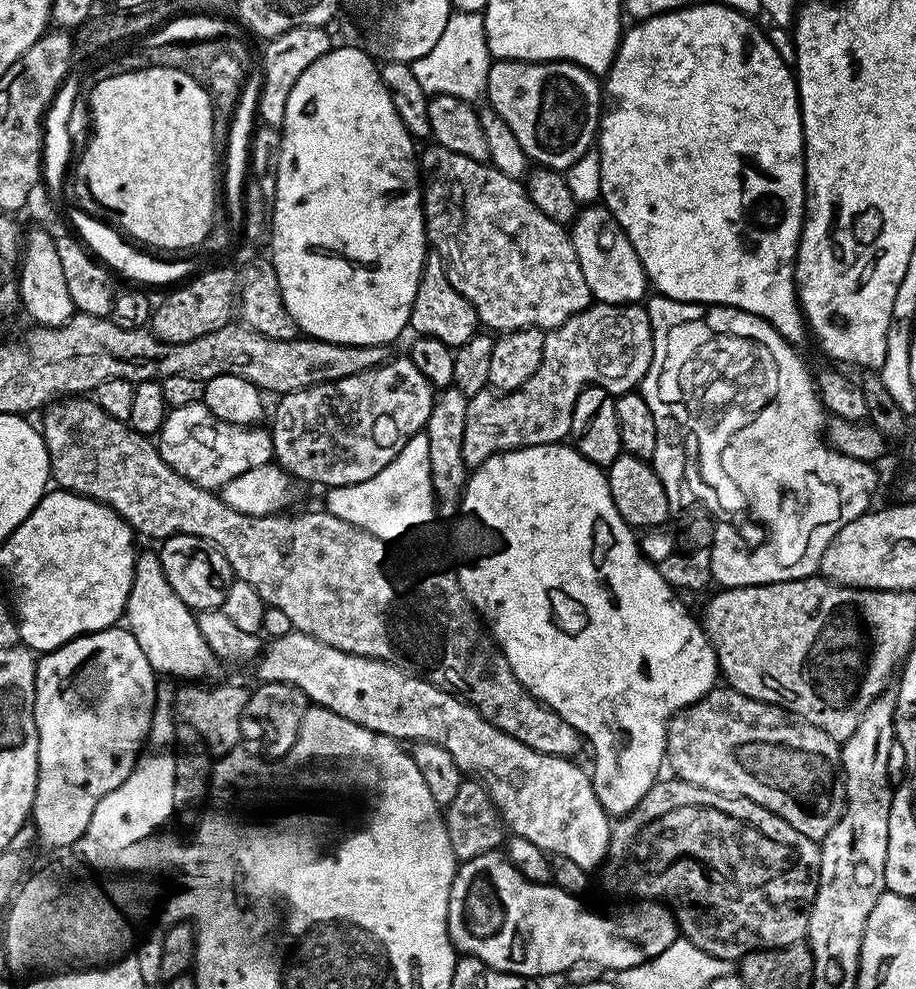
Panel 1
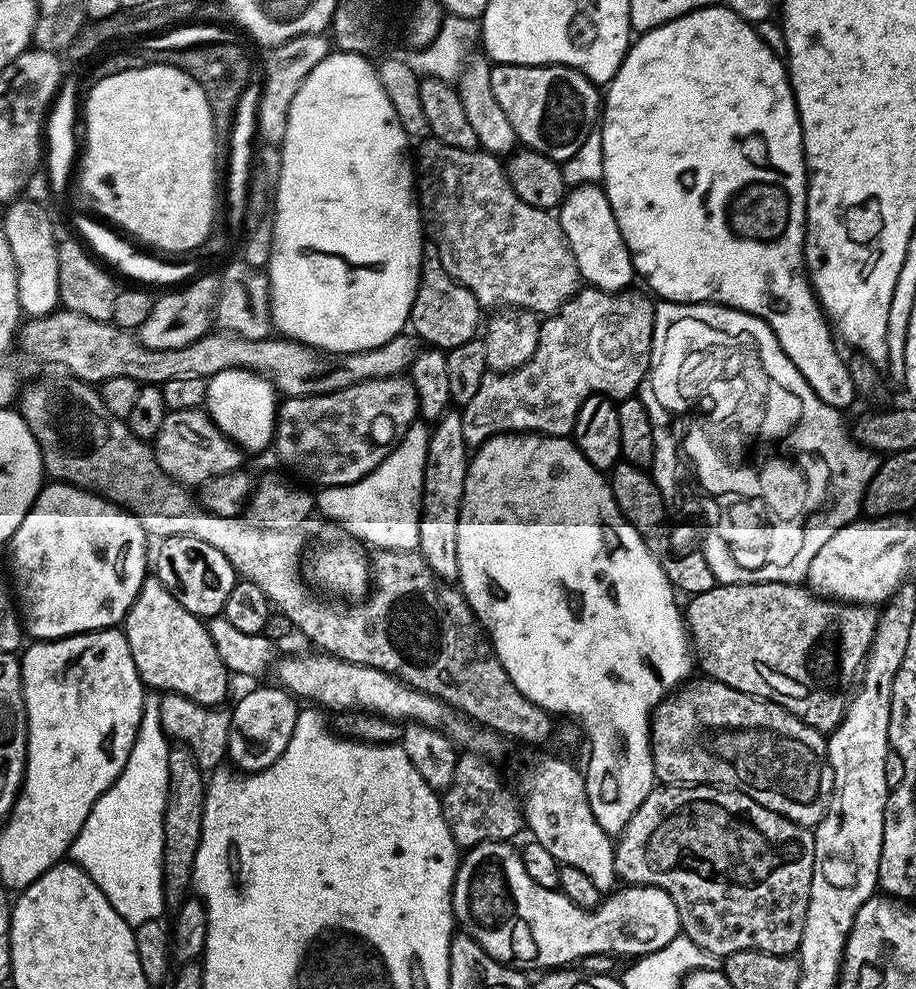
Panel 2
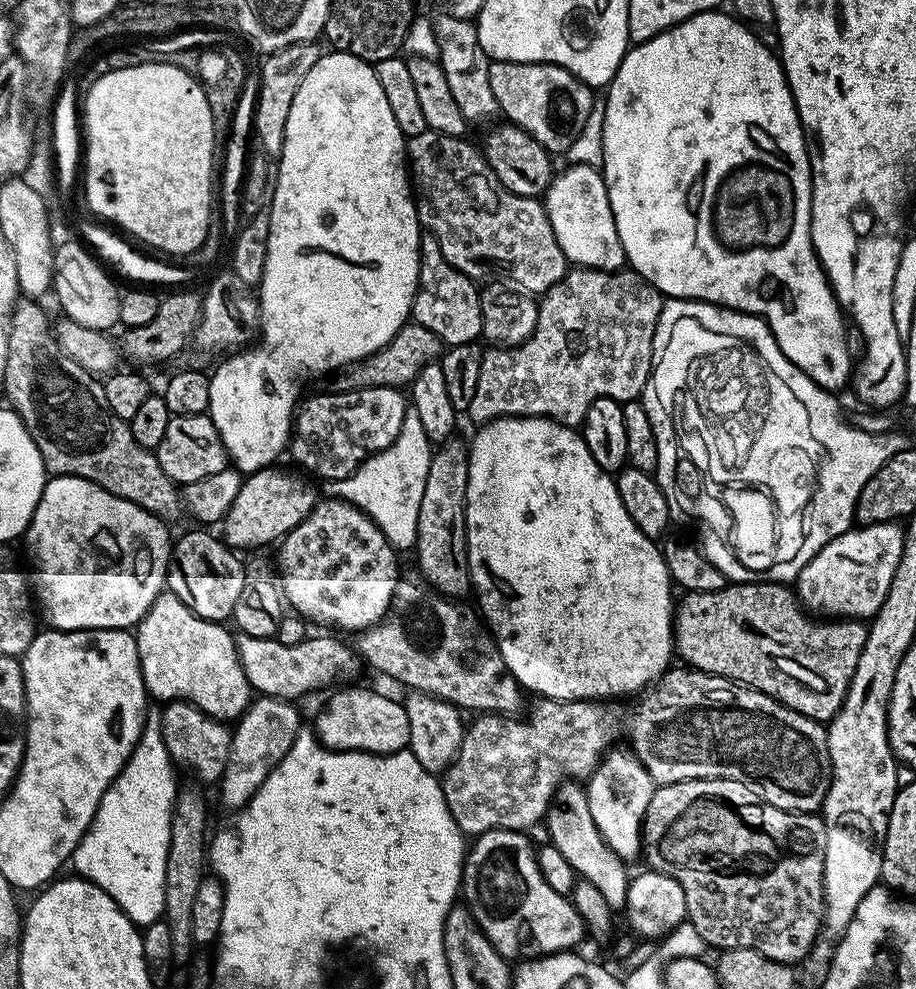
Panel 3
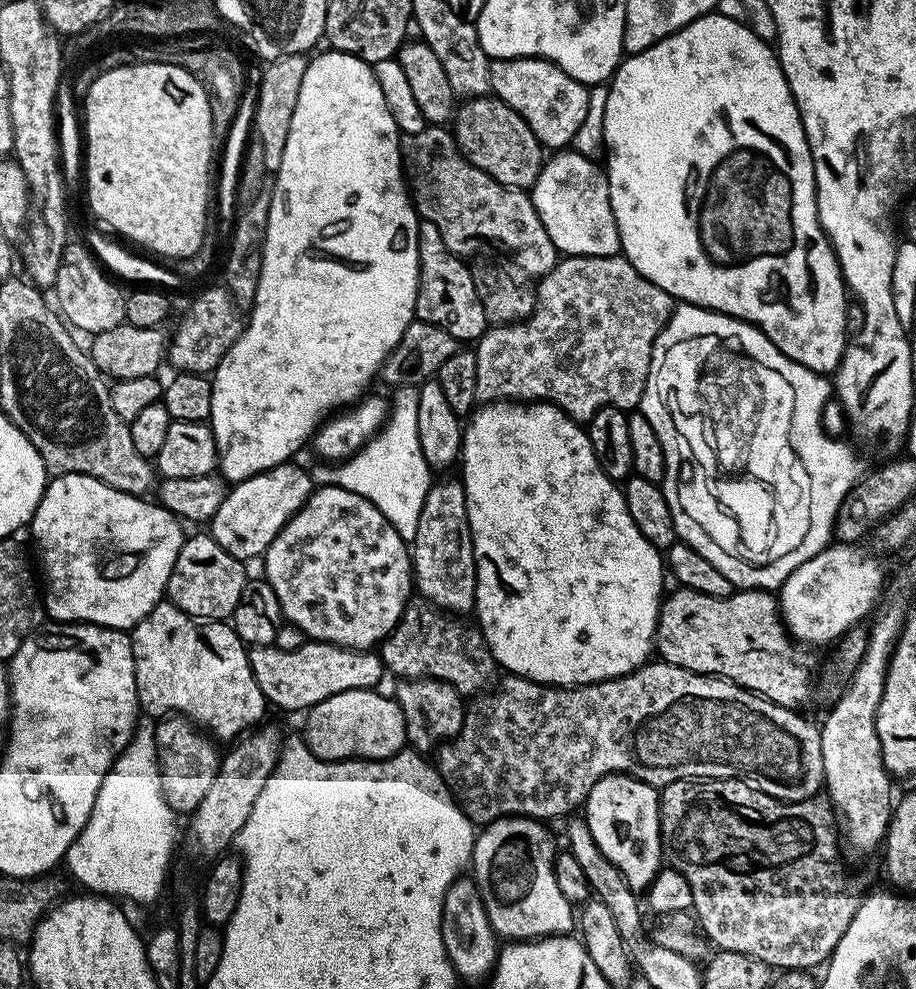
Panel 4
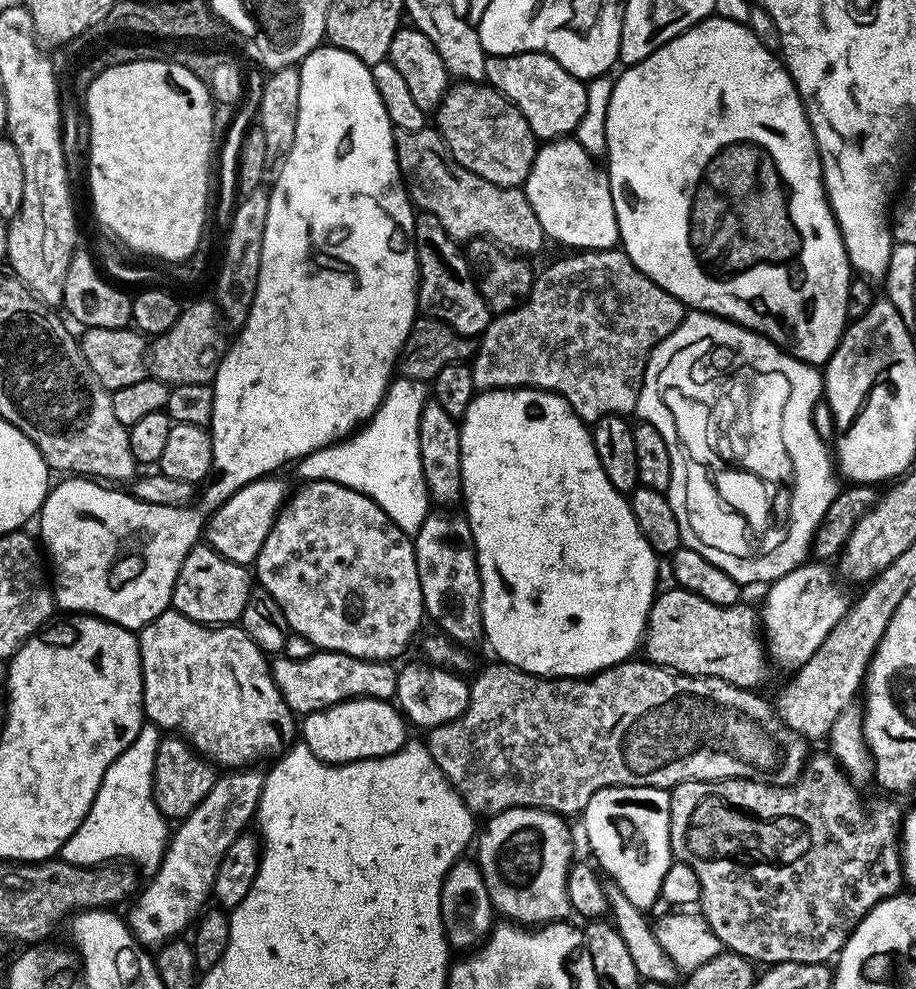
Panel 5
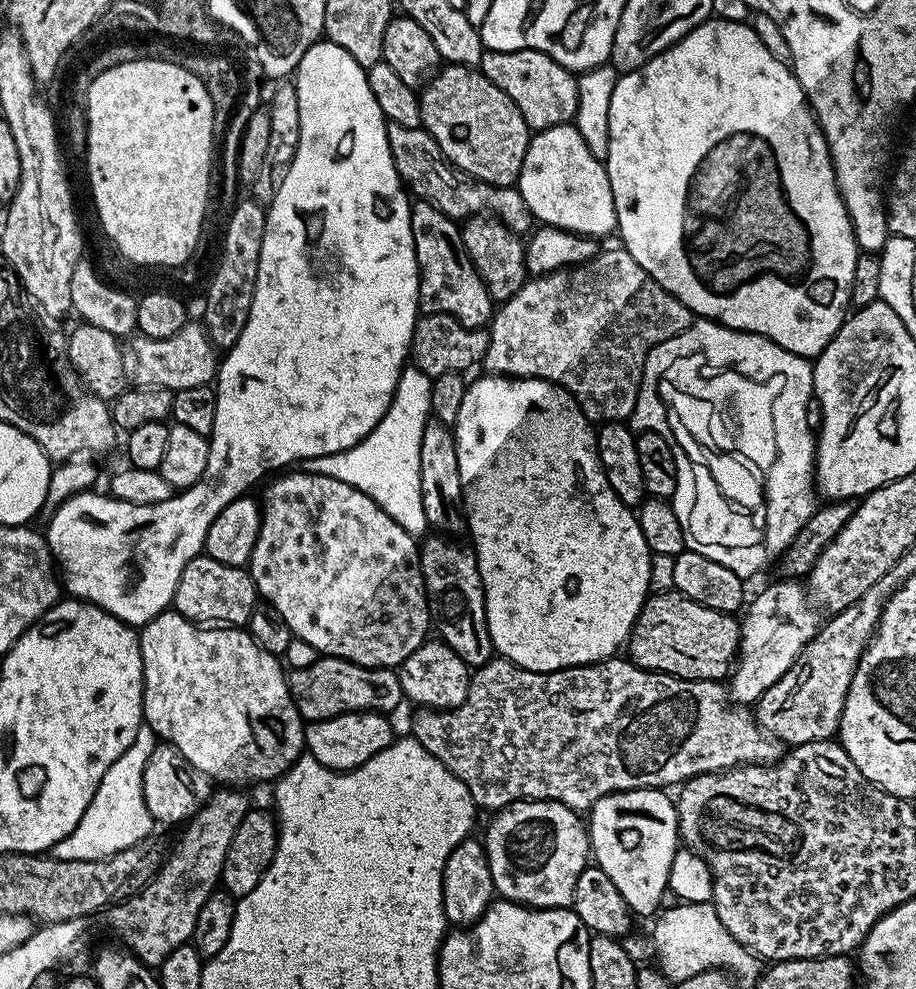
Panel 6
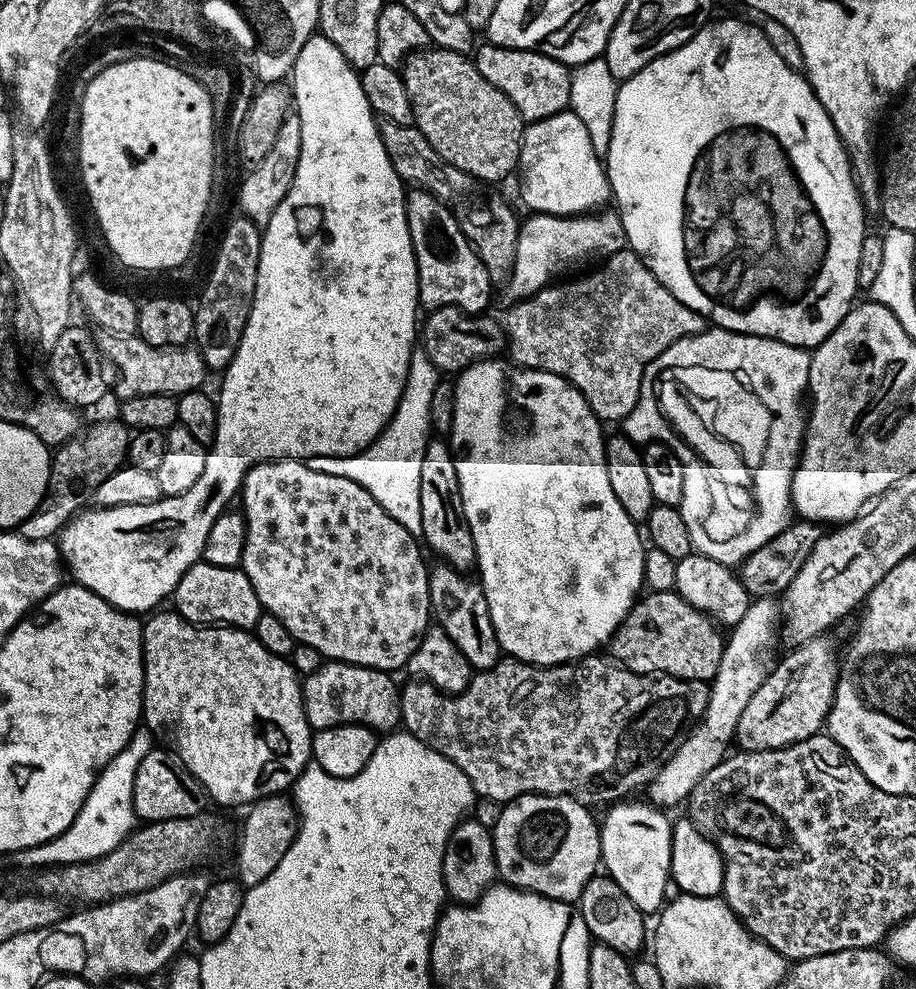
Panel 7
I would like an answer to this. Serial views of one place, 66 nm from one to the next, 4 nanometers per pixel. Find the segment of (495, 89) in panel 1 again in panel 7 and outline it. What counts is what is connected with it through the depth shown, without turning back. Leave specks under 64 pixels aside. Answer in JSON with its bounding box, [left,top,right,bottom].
[474,42,570,122]

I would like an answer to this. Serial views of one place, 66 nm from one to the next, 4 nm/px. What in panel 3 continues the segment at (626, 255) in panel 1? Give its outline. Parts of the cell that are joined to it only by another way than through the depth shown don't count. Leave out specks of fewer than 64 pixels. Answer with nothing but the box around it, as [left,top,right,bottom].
[542,164,625,272]

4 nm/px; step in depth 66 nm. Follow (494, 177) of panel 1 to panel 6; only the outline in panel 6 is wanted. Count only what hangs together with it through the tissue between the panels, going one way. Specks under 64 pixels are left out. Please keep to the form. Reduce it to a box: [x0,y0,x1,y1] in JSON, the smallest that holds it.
[388,124,534,234]

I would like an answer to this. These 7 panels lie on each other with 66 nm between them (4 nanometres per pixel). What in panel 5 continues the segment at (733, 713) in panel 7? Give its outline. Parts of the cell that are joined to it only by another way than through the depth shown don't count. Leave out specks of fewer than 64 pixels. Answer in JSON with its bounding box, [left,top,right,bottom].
[758,562,850,670]

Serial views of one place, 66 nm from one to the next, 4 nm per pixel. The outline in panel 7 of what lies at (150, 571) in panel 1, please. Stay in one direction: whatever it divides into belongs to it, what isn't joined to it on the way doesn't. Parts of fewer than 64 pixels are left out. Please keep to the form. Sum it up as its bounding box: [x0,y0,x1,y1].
[143,611,314,806]

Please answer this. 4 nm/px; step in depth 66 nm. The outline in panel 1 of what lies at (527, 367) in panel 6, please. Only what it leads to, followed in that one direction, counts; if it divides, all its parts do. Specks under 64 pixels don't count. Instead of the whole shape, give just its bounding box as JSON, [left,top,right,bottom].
[462,302,652,469]

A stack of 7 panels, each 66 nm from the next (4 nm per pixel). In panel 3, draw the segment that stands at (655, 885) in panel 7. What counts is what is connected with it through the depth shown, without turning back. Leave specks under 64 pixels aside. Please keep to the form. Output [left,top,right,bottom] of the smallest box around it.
[586,763,654,858]

